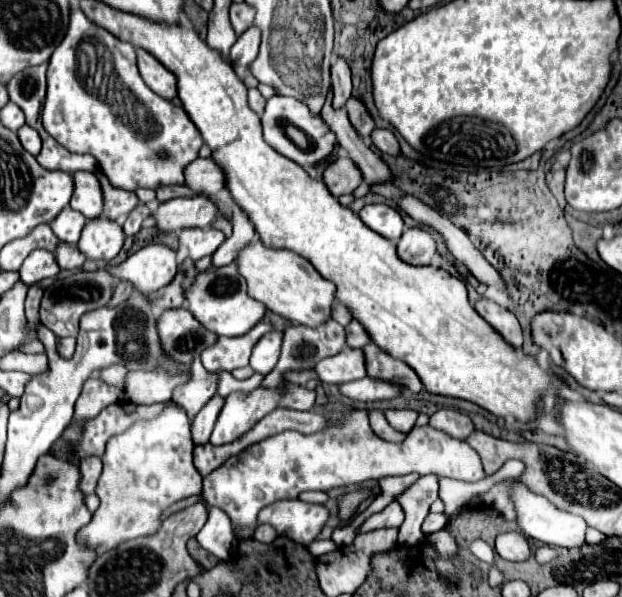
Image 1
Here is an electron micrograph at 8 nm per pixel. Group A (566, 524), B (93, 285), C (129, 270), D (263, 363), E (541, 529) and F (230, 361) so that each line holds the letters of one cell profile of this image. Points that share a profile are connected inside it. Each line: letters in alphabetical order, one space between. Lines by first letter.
A E
B
C
D
F

